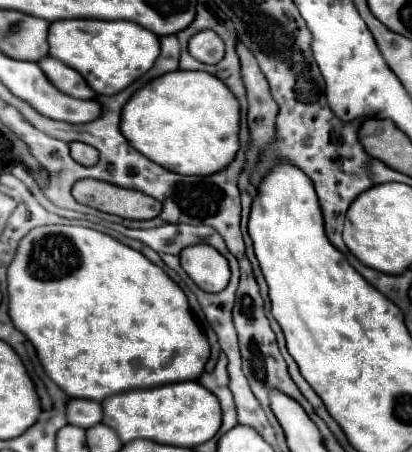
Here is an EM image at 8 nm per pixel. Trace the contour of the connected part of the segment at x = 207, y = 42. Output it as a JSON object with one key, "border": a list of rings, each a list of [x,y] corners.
{"border":[[[202,31],[190,39],[188,51],[202,63],[208,63],[208,61],[218,63],[224,57],[224,41],[212,31]]]}

